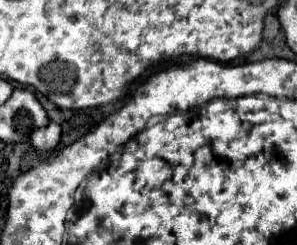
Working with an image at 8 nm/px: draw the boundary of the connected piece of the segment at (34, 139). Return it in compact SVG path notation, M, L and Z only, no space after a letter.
M48 123L48 127L38 127L38 131L32 131L32 135L30 135L30 143L42 151L54 149L58 145L58 141L60 141L58 123Z

